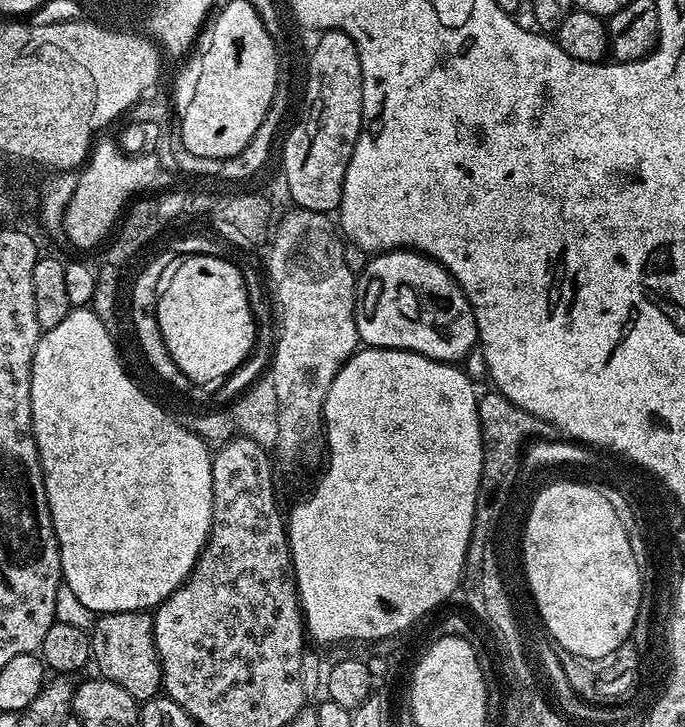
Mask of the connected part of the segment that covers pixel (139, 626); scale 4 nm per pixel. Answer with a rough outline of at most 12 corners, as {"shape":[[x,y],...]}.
{"shape":[[106,612],[90,628],[103,679],[137,702],[161,691],[148,612]]}

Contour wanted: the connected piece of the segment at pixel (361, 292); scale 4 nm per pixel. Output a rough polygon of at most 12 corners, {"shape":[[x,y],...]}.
{"shape":[[393,250],[356,277],[370,348],[460,362],[474,310],[431,256]]}

